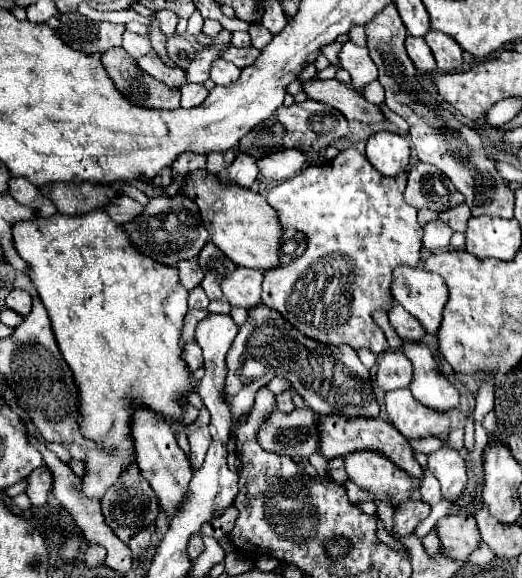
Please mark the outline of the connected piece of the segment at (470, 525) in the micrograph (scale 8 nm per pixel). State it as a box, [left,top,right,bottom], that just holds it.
[434,510,480,562]

